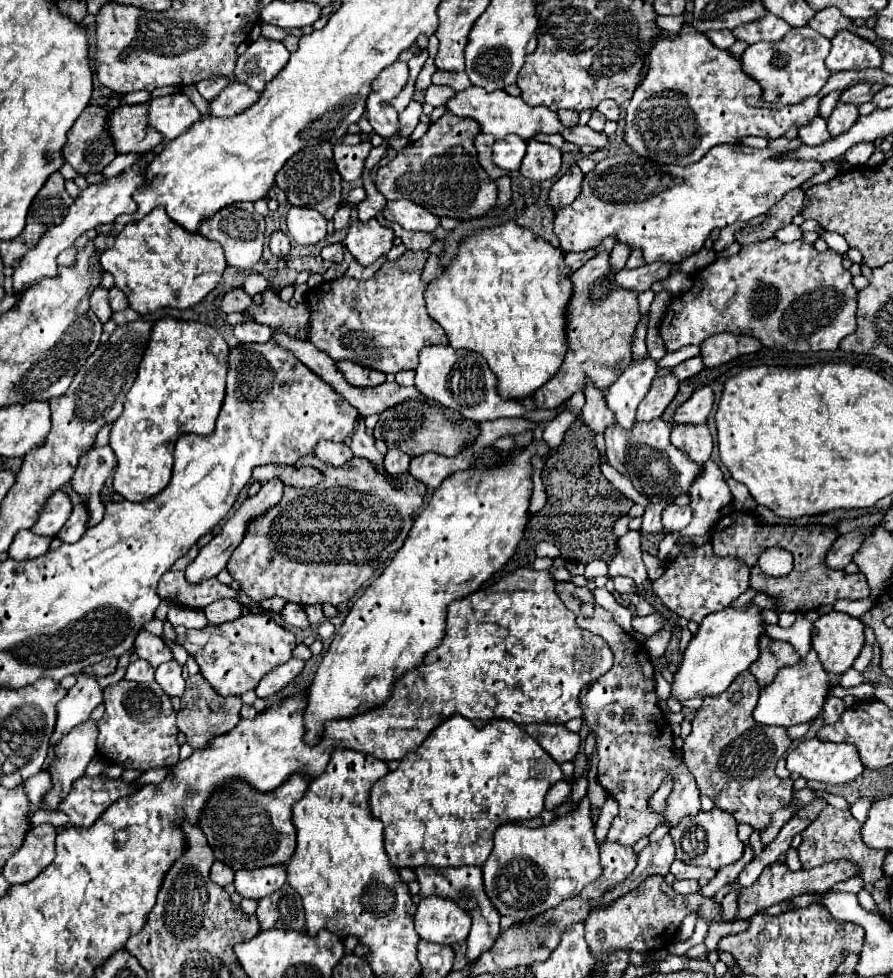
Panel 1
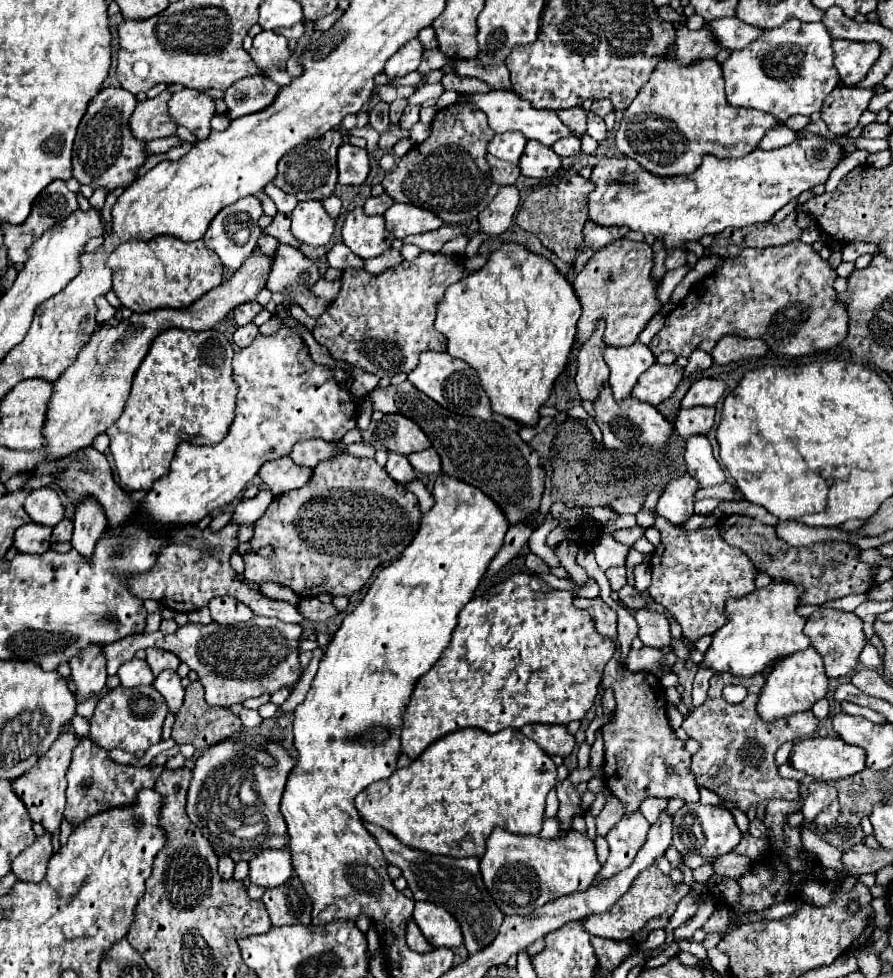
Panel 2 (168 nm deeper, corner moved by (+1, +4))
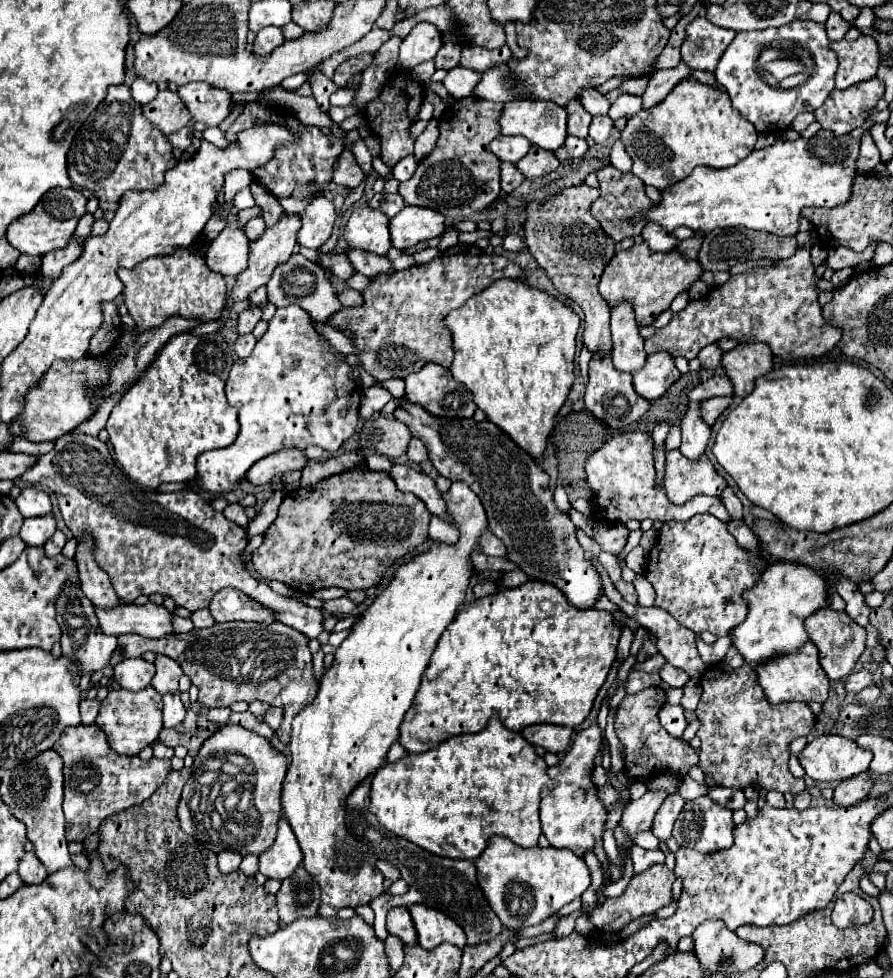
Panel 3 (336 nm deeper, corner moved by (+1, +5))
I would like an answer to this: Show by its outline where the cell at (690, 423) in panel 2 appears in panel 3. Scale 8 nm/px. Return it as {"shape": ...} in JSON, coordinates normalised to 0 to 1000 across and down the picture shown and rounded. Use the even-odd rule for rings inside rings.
{"shape":[[[800,406],[800,408],[791,408],[784,412],[784,426],[788,428],[788,433],[800,435],[800,430],[804,428],[804,424],[820,412],[820,406]]]}

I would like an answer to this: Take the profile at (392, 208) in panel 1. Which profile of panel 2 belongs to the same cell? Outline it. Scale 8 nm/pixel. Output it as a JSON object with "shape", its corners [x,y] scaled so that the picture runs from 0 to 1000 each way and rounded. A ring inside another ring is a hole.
{"shape":[[[441,209],[430,219],[430,223],[432,223],[432,233],[448,245],[452,245],[455,241],[461,241],[461,239],[475,239],[475,237],[490,235],[497,229],[484,217],[470,215],[466,211],[457,211],[457,209]]]}

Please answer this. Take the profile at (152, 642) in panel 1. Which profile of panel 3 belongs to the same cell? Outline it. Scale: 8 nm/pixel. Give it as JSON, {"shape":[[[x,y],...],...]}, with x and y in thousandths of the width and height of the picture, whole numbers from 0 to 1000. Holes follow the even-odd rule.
{"shape":[[[175,670],[172,680],[175,680],[175,690],[170,694],[170,702],[175,702],[175,707],[179,711],[197,707],[199,704],[199,694],[204,690],[202,680],[186,670]]]}

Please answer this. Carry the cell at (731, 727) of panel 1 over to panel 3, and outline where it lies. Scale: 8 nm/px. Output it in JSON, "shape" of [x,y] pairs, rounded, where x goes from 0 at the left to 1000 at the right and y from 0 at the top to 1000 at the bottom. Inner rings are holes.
{"shape":[[[813,678],[797,680],[786,690],[784,702],[786,713],[779,731],[786,741],[779,752],[786,758],[782,784],[788,792],[804,805],[835,807],[847,803],[858,809],[898,811],[903,807],[900,797],[891,797],[882,788],[882,762],[891,754],[905,754],[912,745],[914,731],[907,723],[900,719],[860,721],[847,686],[840,680],[826,684],[820,684]]]}

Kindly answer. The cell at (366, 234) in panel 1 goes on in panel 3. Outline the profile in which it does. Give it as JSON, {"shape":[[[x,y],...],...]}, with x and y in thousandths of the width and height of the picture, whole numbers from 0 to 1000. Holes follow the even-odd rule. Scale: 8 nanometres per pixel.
{"shape":[[[399,212],[385,232],[385,242],[392,255],[432,261],[439,253],[434,238],[434,222],[414,212]]]}

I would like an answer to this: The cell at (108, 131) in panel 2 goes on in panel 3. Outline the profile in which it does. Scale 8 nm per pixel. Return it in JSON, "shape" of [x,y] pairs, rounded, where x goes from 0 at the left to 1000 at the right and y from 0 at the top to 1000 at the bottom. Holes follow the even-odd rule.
{"shape":[[[125,87],[121,91],[116,103],[101,116],[101,120],[90,130],[87,140],[83,142],[83,146],[76,154],[76,179],[78,179],[81,187],[85,191],[101,193],[110,201],[112,212],[116,216],[121,216],[121,214],[128,216],[132,210],[132,203],[143,193],[155,193],[155,195],[175,193],[175,189],[179,189],[184,185],[184,175],[190,173],[193,169],[197,169],[197,165],[193,163],[193,148],[177,132],[170,132],[170,128],[166,128],[166,124],[161,124],[161,120],[157,116],[157,107],[148,101],[143,87]]]}

